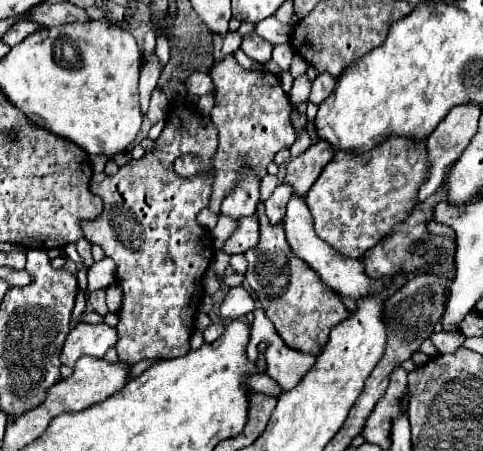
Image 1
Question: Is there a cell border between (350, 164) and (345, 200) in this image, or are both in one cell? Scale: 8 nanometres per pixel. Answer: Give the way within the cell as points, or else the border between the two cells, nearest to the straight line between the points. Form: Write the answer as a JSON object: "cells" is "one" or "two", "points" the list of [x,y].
{"cells":"one","points":[[353,186]]}

